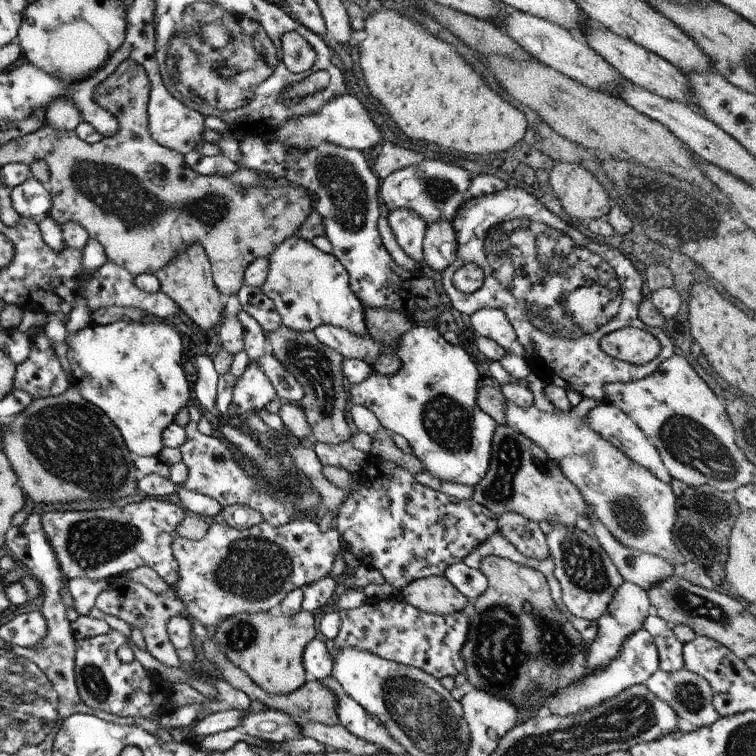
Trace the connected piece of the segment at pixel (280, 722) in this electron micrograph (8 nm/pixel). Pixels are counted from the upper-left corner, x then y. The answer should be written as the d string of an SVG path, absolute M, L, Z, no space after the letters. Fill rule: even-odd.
M265 709L260 713L247 713L239 725L245 734L268 743L282 743L305 737L295 719L273 709Z

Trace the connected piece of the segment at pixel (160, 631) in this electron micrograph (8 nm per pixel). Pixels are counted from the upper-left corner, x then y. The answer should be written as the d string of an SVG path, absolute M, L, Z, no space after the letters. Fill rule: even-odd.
M123 582L110 588L105 588L97 594L93 606L97 610L101 610L103 614L110 614L123 620L130 628L137 628L143 637L146 651L149 652L153 658L156 658L161 664L173 668L179 668L181 663L179 657L176 655L174 646L168 639L166 631L167 621L171 617L181 615L186 612L183 601L176 595L175 589L167 587L160 593L151 592L139 582L128 583Z

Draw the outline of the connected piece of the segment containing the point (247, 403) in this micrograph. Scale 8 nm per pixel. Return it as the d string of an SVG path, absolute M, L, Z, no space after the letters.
M250 361L233 388L229 414L237 416L244 412L256 413L273 399L277 399L275 389L262 368L255 361Z

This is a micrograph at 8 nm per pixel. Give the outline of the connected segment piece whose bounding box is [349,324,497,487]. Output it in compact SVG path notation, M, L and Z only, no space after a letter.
M425 325L425 326L413 326L407 332L404 332L398 340L398 346L396 347L396 357L399 357L400 367L395 374L392 375L381 375L377 372L372 372L356 385L351 385L349 389L349 398L353 405L361 405L371 411L375 418L379 421L381 427L385 430L391 430L399 436L403 436L407 440L411 452L417 457L417 460L421 463L423 469L427 470L431 476L437 478L440 481L455 482L455 484L463 484L463 486L474 487L487 472L490 454L491 454L491 439L494 433L494 428L497 423L488 415L483 412L476 403L477 398L477 378L479 374L473 365L473 362L469 359L469 356L461 346L449 344L442 336L441 329L438 329L436 325Z

